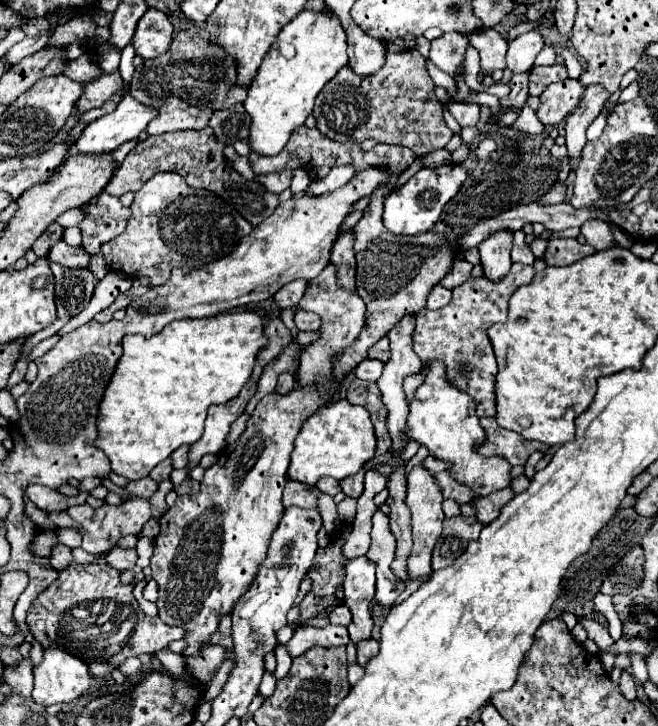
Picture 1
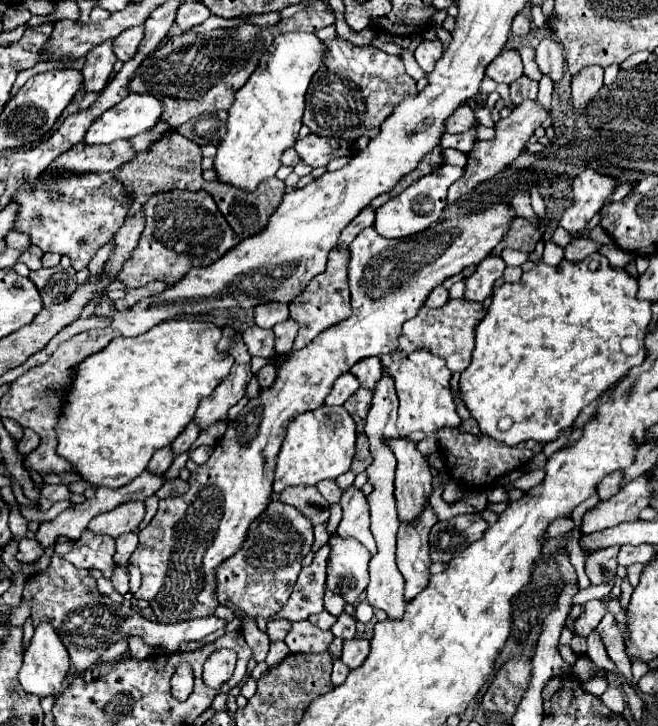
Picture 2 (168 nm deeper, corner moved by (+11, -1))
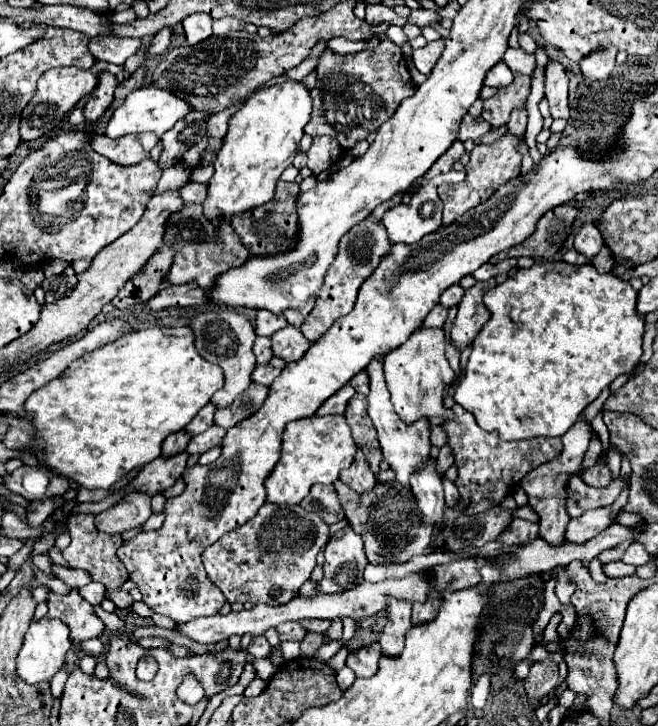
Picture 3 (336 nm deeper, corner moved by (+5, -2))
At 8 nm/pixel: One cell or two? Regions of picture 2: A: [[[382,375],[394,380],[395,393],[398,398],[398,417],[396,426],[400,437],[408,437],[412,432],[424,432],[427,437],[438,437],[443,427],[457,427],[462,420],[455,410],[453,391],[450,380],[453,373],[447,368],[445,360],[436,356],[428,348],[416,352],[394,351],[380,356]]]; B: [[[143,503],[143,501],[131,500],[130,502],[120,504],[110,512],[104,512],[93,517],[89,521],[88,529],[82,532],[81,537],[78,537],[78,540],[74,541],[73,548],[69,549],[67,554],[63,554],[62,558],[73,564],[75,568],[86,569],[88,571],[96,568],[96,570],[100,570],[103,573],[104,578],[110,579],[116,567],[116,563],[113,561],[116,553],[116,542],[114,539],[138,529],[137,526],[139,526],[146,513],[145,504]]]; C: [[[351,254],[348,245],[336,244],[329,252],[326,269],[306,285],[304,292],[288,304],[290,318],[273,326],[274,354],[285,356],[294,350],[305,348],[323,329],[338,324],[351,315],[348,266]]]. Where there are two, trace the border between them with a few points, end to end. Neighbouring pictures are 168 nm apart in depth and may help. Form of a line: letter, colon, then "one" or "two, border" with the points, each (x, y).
A: one
B: two, border (87, 529), (95, 533), (109, 535), (113, 539)
C: two, border (290, 316), (298, 326), (293, 341), (293, 350)

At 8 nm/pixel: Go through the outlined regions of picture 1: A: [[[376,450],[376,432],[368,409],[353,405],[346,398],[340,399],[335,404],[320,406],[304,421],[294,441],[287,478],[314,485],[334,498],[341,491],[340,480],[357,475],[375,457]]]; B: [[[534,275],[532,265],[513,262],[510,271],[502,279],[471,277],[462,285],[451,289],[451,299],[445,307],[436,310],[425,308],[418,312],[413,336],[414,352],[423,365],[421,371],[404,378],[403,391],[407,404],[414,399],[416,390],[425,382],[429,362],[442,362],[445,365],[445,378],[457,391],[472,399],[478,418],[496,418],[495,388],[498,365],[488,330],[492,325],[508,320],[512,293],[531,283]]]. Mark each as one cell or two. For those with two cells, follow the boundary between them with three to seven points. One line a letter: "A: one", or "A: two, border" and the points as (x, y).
A: two, border (339, 481), (332, 476), (322, 476), (315, 485)
B: one

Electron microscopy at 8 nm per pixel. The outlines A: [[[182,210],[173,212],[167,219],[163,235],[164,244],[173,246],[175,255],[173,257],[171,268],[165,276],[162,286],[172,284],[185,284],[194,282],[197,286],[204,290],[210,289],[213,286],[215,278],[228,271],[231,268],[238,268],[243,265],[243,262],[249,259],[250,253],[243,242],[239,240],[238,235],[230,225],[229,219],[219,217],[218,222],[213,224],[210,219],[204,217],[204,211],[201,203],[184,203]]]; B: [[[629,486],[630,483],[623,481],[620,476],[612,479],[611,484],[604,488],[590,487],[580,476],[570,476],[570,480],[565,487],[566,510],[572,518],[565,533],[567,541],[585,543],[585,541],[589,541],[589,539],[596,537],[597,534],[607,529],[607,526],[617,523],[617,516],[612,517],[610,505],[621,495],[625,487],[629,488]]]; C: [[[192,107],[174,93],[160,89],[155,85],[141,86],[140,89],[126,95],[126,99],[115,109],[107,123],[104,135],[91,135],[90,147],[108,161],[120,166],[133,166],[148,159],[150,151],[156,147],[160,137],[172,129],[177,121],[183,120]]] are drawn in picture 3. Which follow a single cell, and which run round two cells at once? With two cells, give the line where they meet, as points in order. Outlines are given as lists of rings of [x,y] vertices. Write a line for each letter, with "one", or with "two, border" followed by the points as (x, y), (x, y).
A: one
B: two, border (609, 506), (590, 508), (572, 518)
C: two, border (104, 135), (117, 138), (127, 133), (152, 132), (159, 137)

